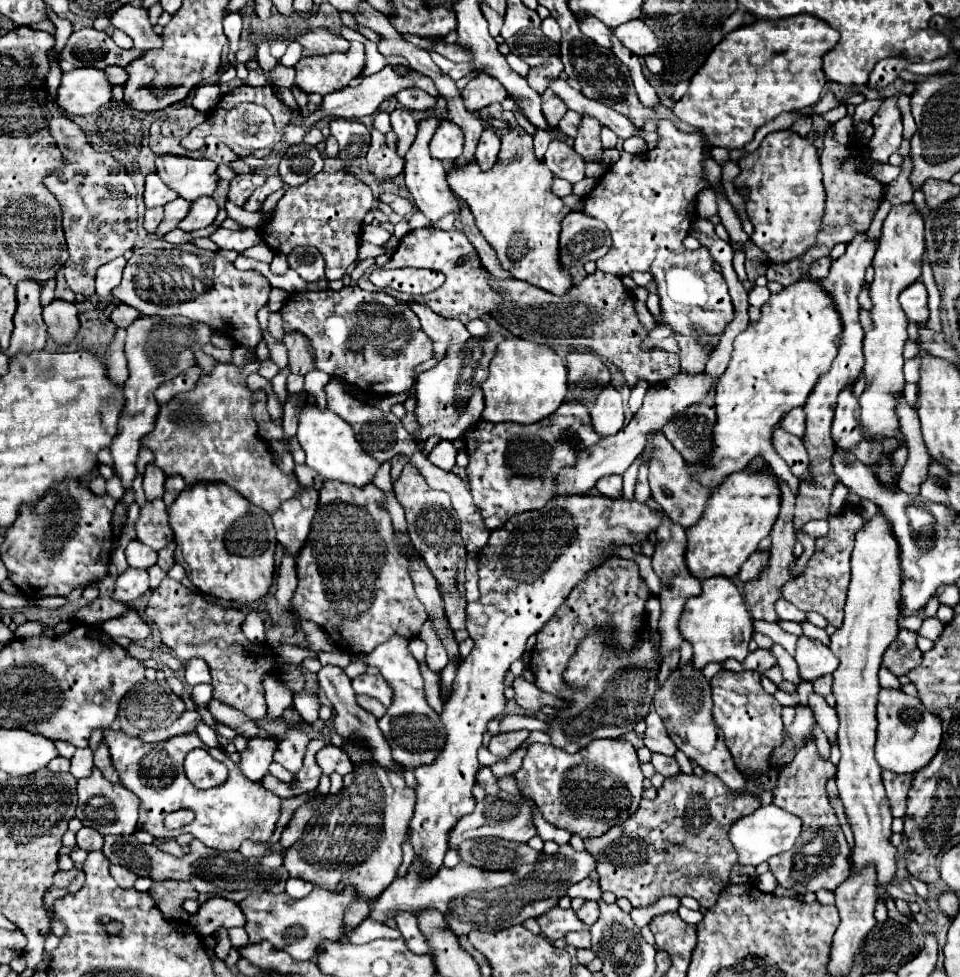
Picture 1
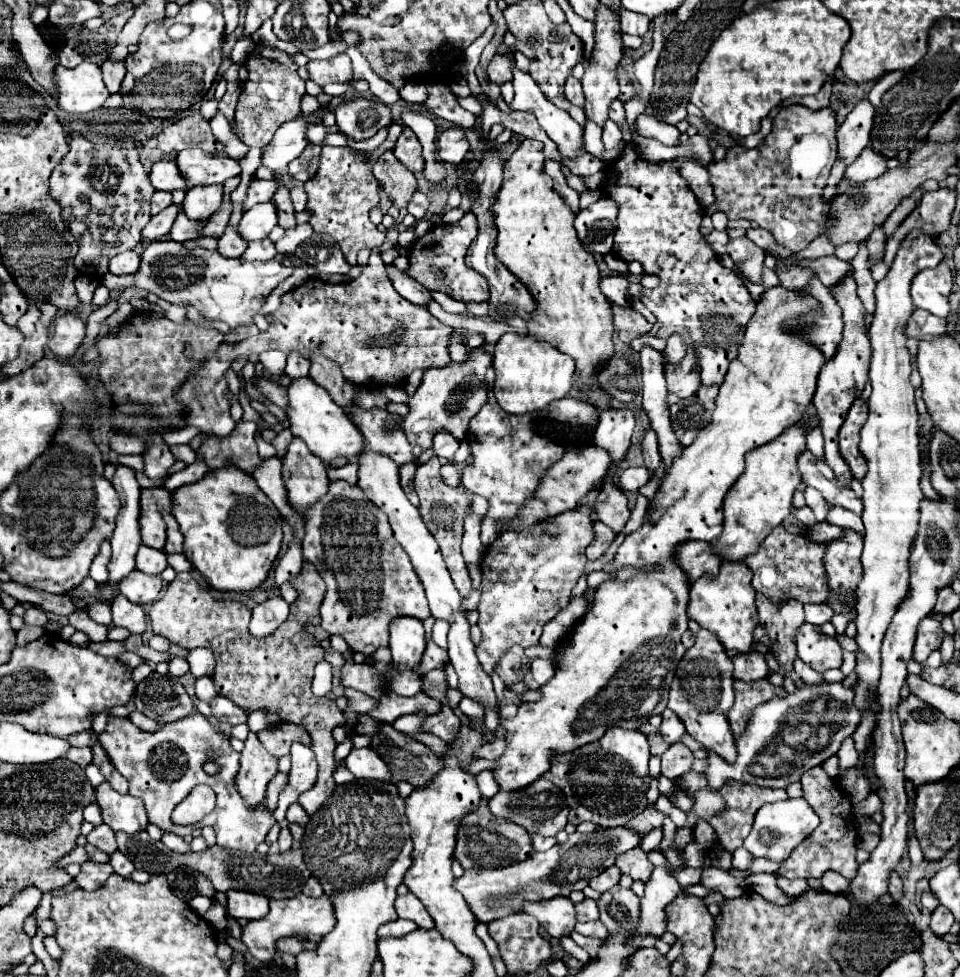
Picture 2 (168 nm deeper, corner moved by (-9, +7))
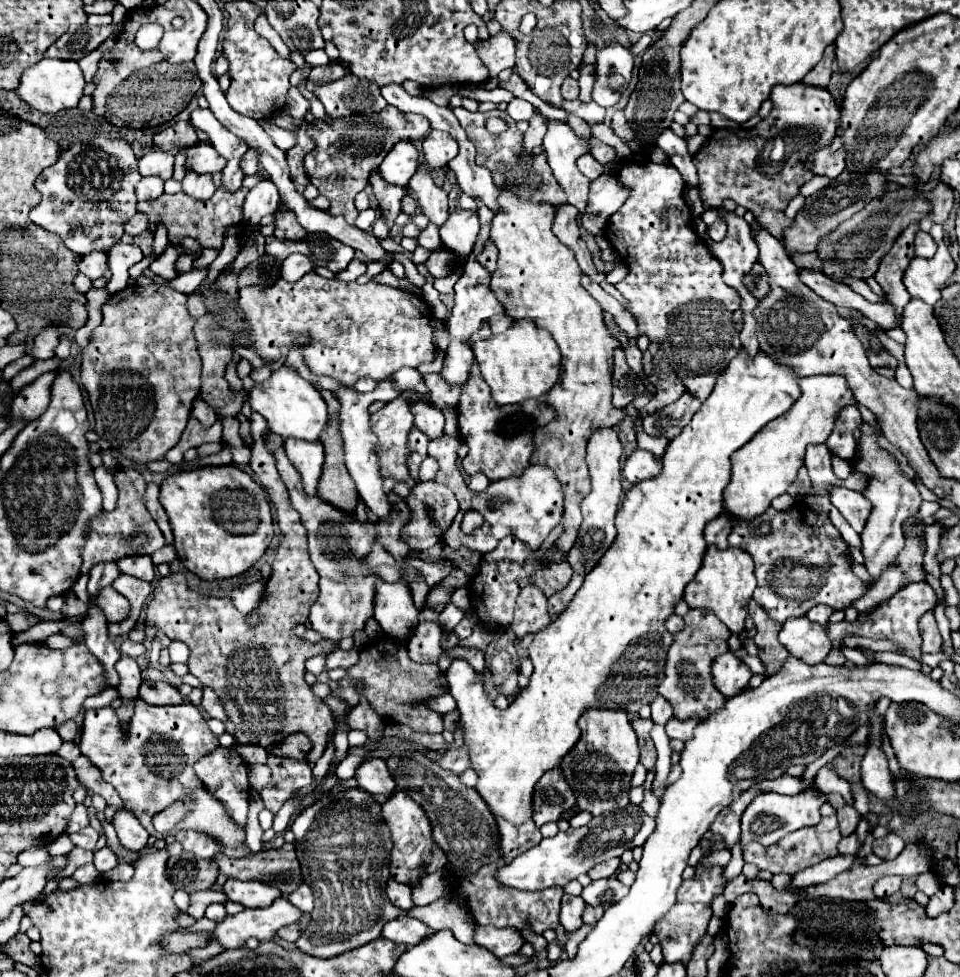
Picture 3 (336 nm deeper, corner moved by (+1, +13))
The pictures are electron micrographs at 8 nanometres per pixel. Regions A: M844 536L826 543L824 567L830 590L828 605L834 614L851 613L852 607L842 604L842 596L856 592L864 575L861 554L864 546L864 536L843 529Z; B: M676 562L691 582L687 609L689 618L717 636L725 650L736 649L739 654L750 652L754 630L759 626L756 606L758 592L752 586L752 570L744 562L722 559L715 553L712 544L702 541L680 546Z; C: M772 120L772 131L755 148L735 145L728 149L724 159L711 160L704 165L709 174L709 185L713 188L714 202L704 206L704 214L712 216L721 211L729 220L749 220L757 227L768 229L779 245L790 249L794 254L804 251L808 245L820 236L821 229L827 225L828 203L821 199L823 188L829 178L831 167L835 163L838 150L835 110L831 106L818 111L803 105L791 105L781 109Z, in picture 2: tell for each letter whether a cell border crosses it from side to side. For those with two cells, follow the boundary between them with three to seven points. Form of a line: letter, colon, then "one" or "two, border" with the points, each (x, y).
A: one
B: two, border (723, 559), (716, 573), (698, 576), (691, 583)
C: one

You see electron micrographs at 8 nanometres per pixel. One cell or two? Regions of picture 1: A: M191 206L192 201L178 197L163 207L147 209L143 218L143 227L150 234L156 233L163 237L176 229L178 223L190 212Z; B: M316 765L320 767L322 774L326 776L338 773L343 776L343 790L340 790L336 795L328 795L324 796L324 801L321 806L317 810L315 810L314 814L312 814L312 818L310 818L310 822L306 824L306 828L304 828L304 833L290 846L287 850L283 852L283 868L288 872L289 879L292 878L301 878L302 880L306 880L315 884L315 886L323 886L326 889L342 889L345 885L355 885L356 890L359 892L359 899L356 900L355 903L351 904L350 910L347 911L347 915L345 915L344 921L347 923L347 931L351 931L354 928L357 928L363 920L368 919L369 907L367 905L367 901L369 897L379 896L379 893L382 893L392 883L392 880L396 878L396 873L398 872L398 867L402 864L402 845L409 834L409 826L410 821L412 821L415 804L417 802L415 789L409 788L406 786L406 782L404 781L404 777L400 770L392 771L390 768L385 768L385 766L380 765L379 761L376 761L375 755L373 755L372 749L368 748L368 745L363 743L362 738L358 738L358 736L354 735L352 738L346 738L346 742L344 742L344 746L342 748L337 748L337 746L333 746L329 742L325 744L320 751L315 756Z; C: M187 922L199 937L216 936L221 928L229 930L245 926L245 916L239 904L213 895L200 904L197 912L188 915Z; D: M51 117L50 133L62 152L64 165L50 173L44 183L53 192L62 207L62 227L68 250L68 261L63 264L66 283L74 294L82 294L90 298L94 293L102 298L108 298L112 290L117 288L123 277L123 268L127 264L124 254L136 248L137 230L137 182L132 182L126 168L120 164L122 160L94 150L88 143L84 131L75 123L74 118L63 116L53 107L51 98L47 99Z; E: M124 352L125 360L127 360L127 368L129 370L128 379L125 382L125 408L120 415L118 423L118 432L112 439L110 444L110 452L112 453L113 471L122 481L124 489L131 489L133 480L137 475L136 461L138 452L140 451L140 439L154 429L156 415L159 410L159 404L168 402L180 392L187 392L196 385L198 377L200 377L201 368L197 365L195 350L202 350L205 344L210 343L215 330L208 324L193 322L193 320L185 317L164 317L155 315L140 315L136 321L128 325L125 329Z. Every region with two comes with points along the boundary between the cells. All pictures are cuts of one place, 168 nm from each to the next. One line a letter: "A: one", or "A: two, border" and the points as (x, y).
A: two, border (163, 207), (164, 212), (155, 232)
B: two, border (342, 748), (351, 762), (351, 770), (343, 777)
C: one
D: two, border (122, 257), (119, 256), (111, 259), (96, 271), (94, 277), (95, 292)
E: two, border (196, 365), (193, 364), (164, 382), (155, 391), (153, 397), (159, 403)

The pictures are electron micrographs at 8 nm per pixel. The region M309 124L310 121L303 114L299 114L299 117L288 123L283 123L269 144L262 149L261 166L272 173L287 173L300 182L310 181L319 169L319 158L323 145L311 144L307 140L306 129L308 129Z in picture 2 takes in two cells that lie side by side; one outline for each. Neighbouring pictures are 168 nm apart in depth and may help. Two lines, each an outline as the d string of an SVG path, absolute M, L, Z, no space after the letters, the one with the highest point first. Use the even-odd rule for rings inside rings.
M303 114L283 123L275 132L275 136L262 149L261 166L272 173L287 173L289 163L297 159L309 144L306 129L310 121Z
M309 144L305 150L289 163L287 174L297 181L310 181L319 169L319 158L322 151L322 144Z

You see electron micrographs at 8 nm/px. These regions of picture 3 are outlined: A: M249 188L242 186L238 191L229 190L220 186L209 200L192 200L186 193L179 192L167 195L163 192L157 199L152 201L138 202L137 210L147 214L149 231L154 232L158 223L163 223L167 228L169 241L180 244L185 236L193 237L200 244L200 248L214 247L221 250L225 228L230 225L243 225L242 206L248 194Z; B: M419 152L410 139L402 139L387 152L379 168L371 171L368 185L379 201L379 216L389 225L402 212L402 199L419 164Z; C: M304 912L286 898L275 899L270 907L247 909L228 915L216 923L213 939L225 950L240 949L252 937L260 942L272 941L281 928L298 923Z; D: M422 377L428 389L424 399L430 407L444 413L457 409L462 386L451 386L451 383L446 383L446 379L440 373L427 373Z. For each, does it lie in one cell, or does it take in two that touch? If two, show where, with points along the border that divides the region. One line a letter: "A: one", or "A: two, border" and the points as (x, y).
A: one
B: two, border (379, 168), (379, 174), (383, 178), (407, 188)
C: one
D: one

